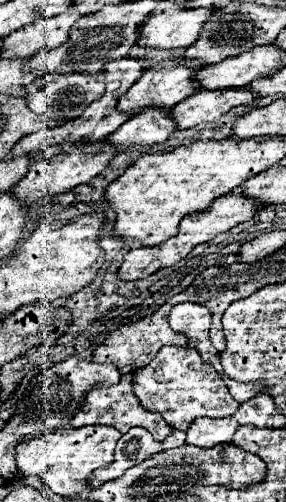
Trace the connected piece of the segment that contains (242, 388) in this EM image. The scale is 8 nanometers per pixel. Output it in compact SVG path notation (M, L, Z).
M224 376L224 380L236 402L246 402L250 400L250 396L256 396L258 392L262 392L262 382L236 382L236 380L230 380L228 376Z

